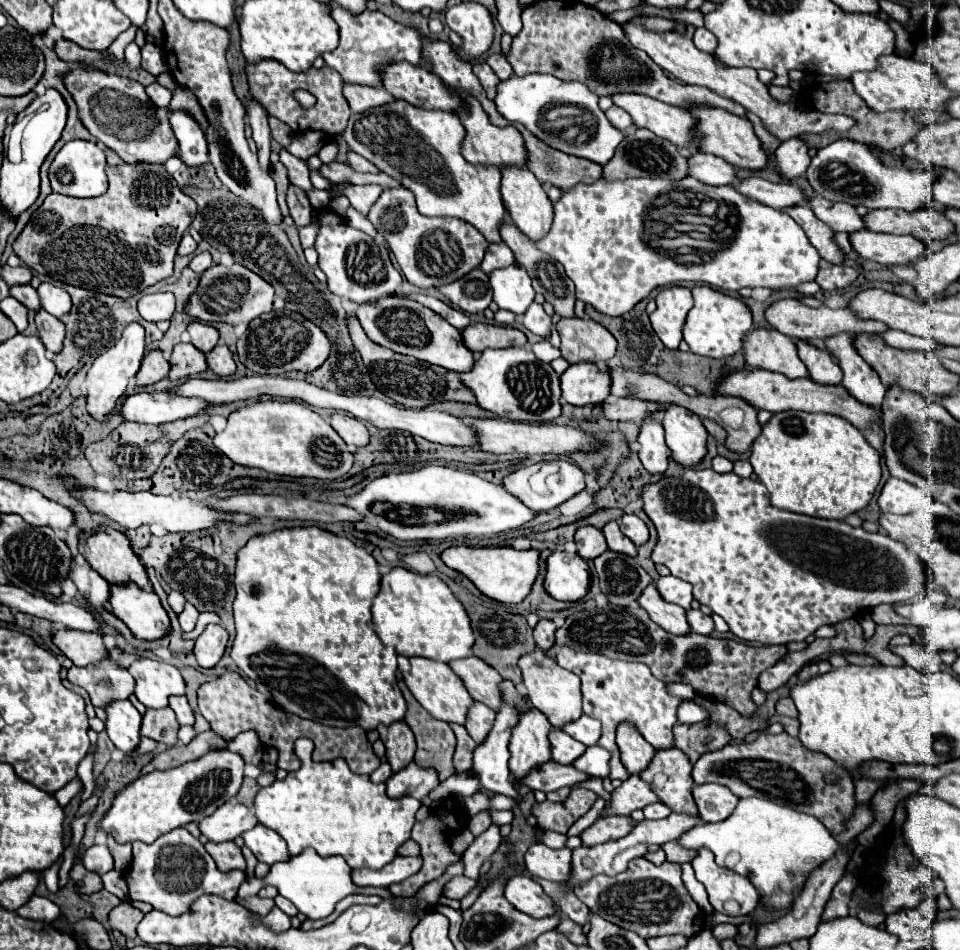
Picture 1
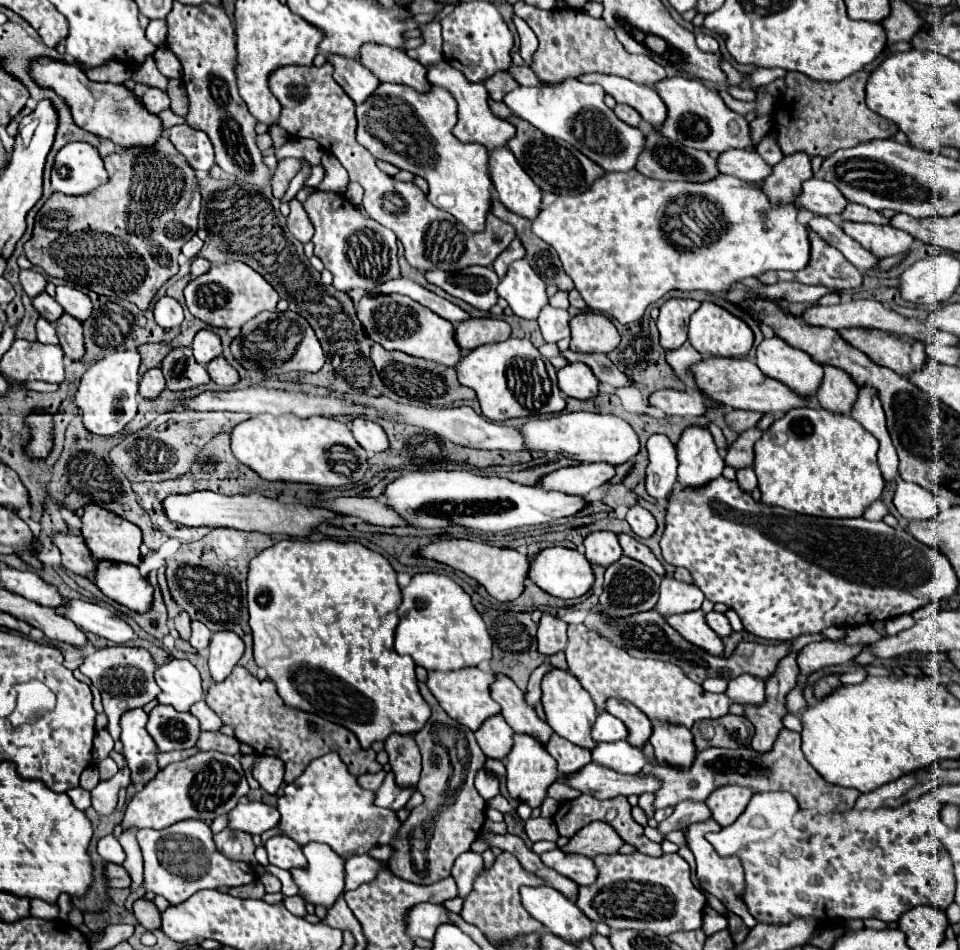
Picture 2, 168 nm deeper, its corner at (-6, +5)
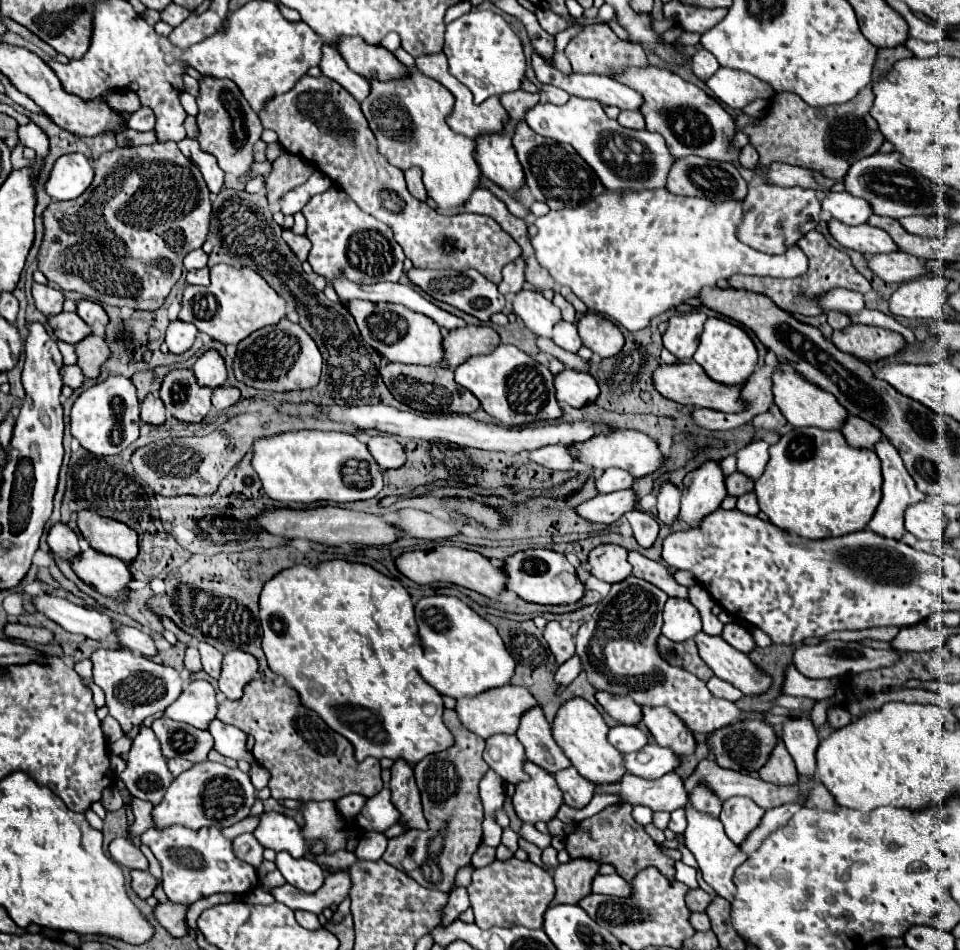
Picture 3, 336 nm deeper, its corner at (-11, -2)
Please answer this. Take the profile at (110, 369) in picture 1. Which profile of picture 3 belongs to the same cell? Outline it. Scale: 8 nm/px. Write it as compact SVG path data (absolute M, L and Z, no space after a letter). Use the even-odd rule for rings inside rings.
M111 375L107 381L85 389L73 403L71 409L71 437L93 455L117 455L139 437L139 401L131 379Z

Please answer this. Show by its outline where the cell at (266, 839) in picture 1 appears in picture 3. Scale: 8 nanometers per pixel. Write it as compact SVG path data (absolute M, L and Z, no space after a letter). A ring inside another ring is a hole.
M277 853L277 869L287 883L301 891L317 891L325 883L325 871L311 859L293 859L289 853Z

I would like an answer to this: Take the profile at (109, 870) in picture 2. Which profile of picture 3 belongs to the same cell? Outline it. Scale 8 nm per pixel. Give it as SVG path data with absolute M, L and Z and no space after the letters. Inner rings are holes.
M131 871L131 887L135 889L135 893L141 899L147 899L153 895L155 887L159 885L159 881L149 873L149 871Z

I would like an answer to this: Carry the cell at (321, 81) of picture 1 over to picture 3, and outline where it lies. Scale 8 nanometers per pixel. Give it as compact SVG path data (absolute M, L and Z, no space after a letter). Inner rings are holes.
M325 75L301 77L291 91L271 99L259 113L259 119L265 129L273 129L279 135L279 143L285 151L319 167L319 171L339 185L365 213L391 227L395 241L403 247L413 267L477 269L499 285L501 269L521 255L519 245L491 217L471 213L439 215L427 203L417 201L407 191L403 171L393 167L379 153L359 101Z

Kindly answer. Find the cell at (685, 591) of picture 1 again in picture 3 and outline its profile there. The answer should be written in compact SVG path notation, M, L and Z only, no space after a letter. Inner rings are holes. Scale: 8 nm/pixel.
M669 599L663 609L663 635L675 643L693 639L701 631L699 611L685 599Z

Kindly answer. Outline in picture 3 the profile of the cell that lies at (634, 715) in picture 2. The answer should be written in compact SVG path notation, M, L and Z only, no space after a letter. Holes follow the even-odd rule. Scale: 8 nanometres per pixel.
M597 691L595 693L595 699L599 701L599 705L613 717L617 719L619 723L625 723L625 725L637 725L643 715L641 715L641 707L633 701L633 699L627 699L627 697L615 697L607 691Z

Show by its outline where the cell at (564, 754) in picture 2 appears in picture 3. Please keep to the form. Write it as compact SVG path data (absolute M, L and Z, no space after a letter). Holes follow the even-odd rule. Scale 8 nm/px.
M575 767L555 773L555 779L563 793L565 805L569 805L573 809L583 809L585 805L589 805L593 793L595 793L595 787L587 779L583 779Z

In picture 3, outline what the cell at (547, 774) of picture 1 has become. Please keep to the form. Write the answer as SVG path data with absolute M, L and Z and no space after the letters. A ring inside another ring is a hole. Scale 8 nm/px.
M631 773L619 783L601 785L601 793L619 793L621 801L631 805L647 805L653 811L675 811L689 805L689 793L677 773L667 773L661 779L639 779Z

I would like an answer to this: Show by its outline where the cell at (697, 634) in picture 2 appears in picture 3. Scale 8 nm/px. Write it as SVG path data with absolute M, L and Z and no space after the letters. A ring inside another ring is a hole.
M703 631L695 635L699 655L713 669L713 673L735 685L743 695L763 695L773 685L771 675L763 673L745 653L731 647L721 637L705 635Z

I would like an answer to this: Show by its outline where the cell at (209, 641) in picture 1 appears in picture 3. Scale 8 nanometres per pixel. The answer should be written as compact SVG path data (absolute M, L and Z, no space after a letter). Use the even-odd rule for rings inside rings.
M241 649L227 651L223 655L223 671L221 671L221 679L219 679L219 691L231 701L241 699L245 685L251 679L255 679L257 669L259 669L259 665L249 653L245 653Z

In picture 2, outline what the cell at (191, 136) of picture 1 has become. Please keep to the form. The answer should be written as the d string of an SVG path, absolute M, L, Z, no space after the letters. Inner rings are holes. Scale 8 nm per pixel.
M178 124L170 128L170 142L186 158L186 162L196 172L208 172L214 166L212 142L202 130L190 128L188 124Z

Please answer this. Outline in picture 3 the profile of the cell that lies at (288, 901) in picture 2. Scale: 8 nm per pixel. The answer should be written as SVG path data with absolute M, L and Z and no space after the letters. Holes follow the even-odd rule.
M295 911L295 917L297 917L297 923L301 923L301 927L309 929L309 931L315 931L321 927L319 919L315 913L307 913L307 911Z

